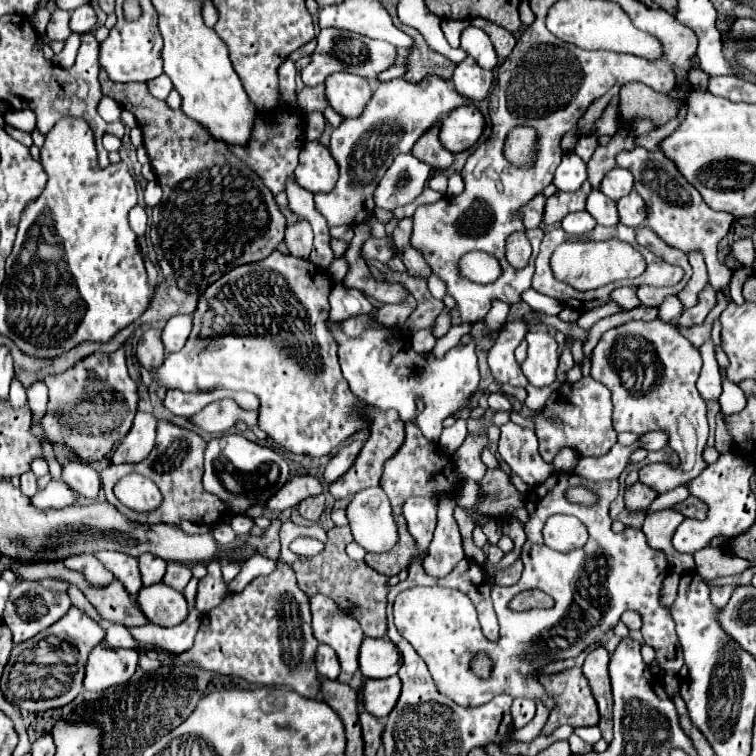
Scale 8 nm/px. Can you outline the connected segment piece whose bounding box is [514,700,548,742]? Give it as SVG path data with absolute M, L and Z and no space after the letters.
M536 700L536 706L538 706L538 712L536 712L536 716L534 716L534 720L532 722L528 722L524 728L520 728L520 730L516 730L514 732L514 740L518 742L532 742L536 736L540 736L540 730L542 730L542 726L544 726L544 722L546 722L546 704L542 702L542 700Z

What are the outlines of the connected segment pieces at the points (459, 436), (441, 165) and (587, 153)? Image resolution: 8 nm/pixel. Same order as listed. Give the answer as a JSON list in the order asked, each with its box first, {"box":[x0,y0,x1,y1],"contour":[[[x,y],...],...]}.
[{"box":[438,419,467,456],"contour":[[[457,419],[453,426],[443,429],[438,443],[442,453],[452,456],[467,435],[467,422],[464,419]]]},{"box":[412,128,454,170],"contour":[[[438,128],[428,130],[428,132],[416,142],[416,146],[412,148],[412,154],[414,154],[416,158],[420,158],[420,160],[432,164],[434,170],[446,170],[446,168],[450,168],[450,164],[452,164],[452,160],[454,160],[452,152],[444,150],[444,146],[440,144],[440,140],[438,140]]]},{"box":[574,134,598,162],"contour":[[[586,134],[586,136],[578,138],[574,152],[576,152],[584,162],[588,162],[588,160],[590,160],[590,156],[592,156],[592,152],[596,150],[596,146],[598,146],[596,136],[594,136],[594,134]]]}]

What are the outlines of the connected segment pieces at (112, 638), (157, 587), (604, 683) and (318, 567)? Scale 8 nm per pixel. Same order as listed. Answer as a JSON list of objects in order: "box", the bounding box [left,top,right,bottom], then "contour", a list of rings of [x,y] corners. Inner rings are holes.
[{"box":[106,624,138,648],"contour":[[[106,624],[106,642],[114,648],[136,648],[138,644],[128,634],[126,626],[120,624]]]},{"box":[136,582,188,626],"contour":[[[164,582],[144,586],[136,598],[142,614],[156,626],[176,626],[188,614],[188,602]]]},{"box":[582,646,612,742],"contour":[[[596,646],[594,650],[588,652],[582,666],[582,672],[590,682],[592,694],[600,708],[598,728],[606,742],[612,740],[612,690],[610,690],[610,678],[608,678],[608,660],[610,660],[608,650],[604,646]]]},{"box":[292,528,388,638],"contour":[[[332,528],[328,532],[328,542],[324,552],[320,552],[316,558],[300,558],[292,564],[292,570],[296,572],[298,586],[304,590],[304,594],[326,594],[332,600],[336,600],[342,608],[346,608],[364,628],[366,636],[378,636],[386,638],[386,596],[388,596],[388,578],[376,570],[372,570],[366,562],[354,562],[346,556],[344,548],[352,542],[352,532],[348,528]]]}]

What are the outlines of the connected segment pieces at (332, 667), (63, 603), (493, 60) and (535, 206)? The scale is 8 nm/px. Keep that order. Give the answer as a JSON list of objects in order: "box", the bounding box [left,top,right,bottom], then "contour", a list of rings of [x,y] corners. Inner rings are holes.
[{"box":[316,644,340,680],"contour":[[[326,644],[318,646],[318,650],[316,650],[316,668],[318,668],[320,678],[326,678],[326,680],[336,680],[338,678],[340,664],[338,664],[336,652],[330,646],[326,646]]]},{"box":[2,578,70,644],"contour":[[[16,578],[12,582],[12,592],[8,596],[8,602],[6,602],[6,608],[4,608],[4,614],[2,614],[2,620],[4,624],[8,624],[8,628],[12,630],[14,634],[14,642],[20,644],[28,638],[34,638],[38,632],[46,630],[48,626],[52,626],[54,622],[58,622],[70,608],[70,598],[66,592],[60,592],[60,590],[50,590],[50,588],[44,588],[40,582],[36,580],[22,580],[22,578]]]},{"box":[462,26,498,70],"contour":[[[468,26],[462,32],[462,50],[472,56],[482,68],[492,70],[498,64],[498,56],[494,52],[494,46],[490,38],[484,34],[484,30],[476,26]]]},{"box":[520,194,546,228],"contour":[[[538,194],[532,202],[528,202],[520,209],[522,220],[528,228],[538,228],[540,226],[542,214],[544,214],[544,202],[546,202],[544,194]]]}]

